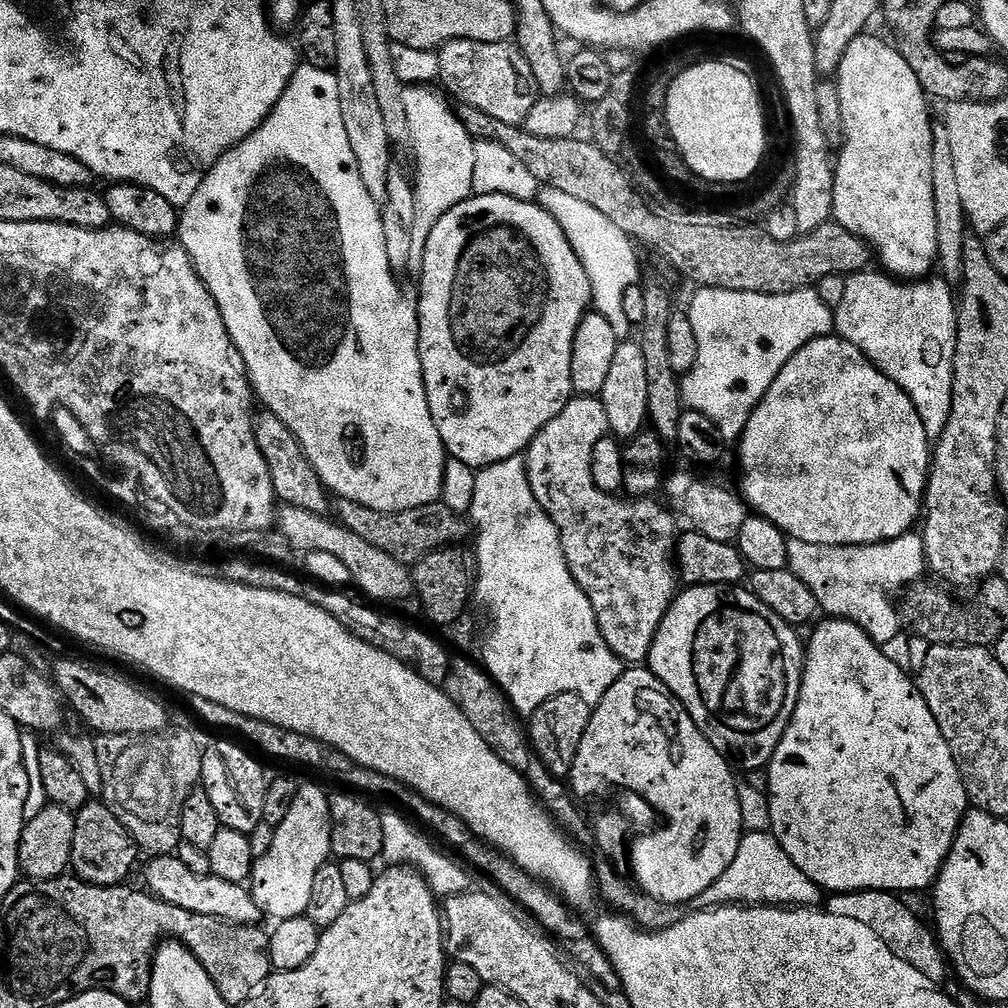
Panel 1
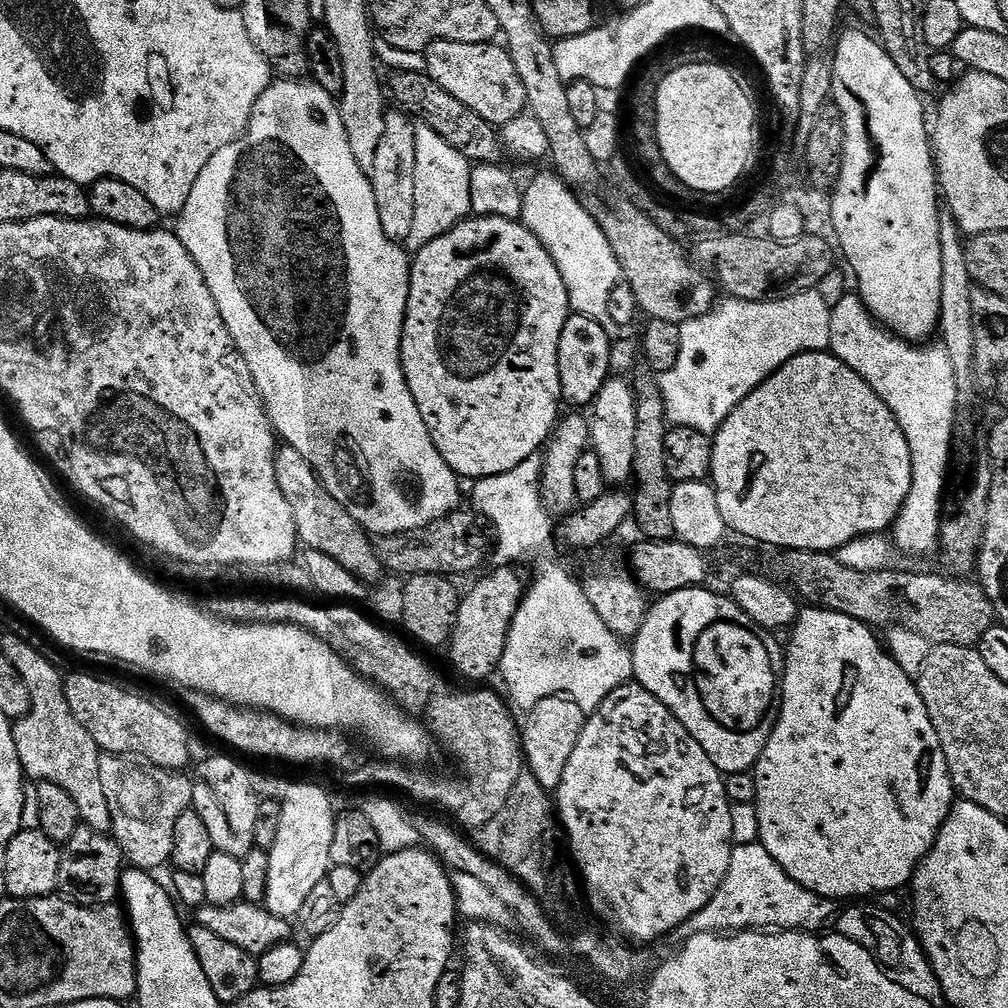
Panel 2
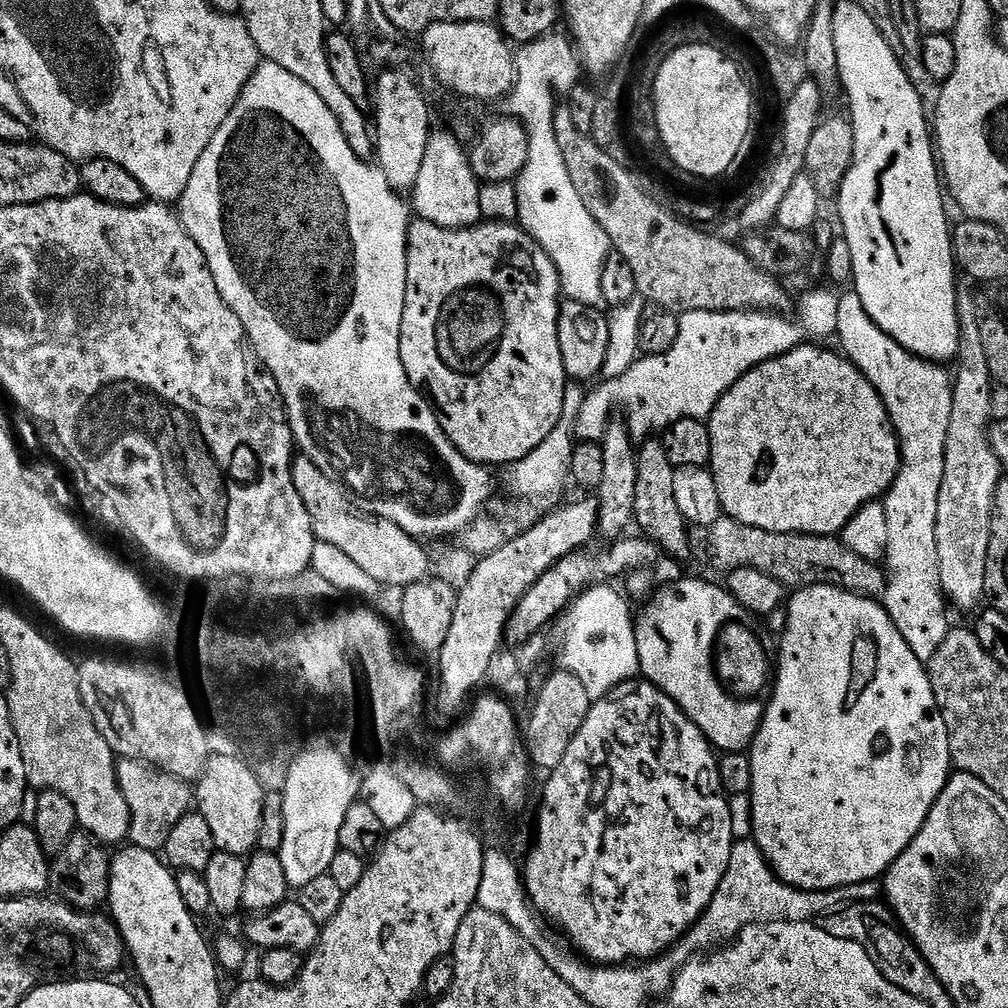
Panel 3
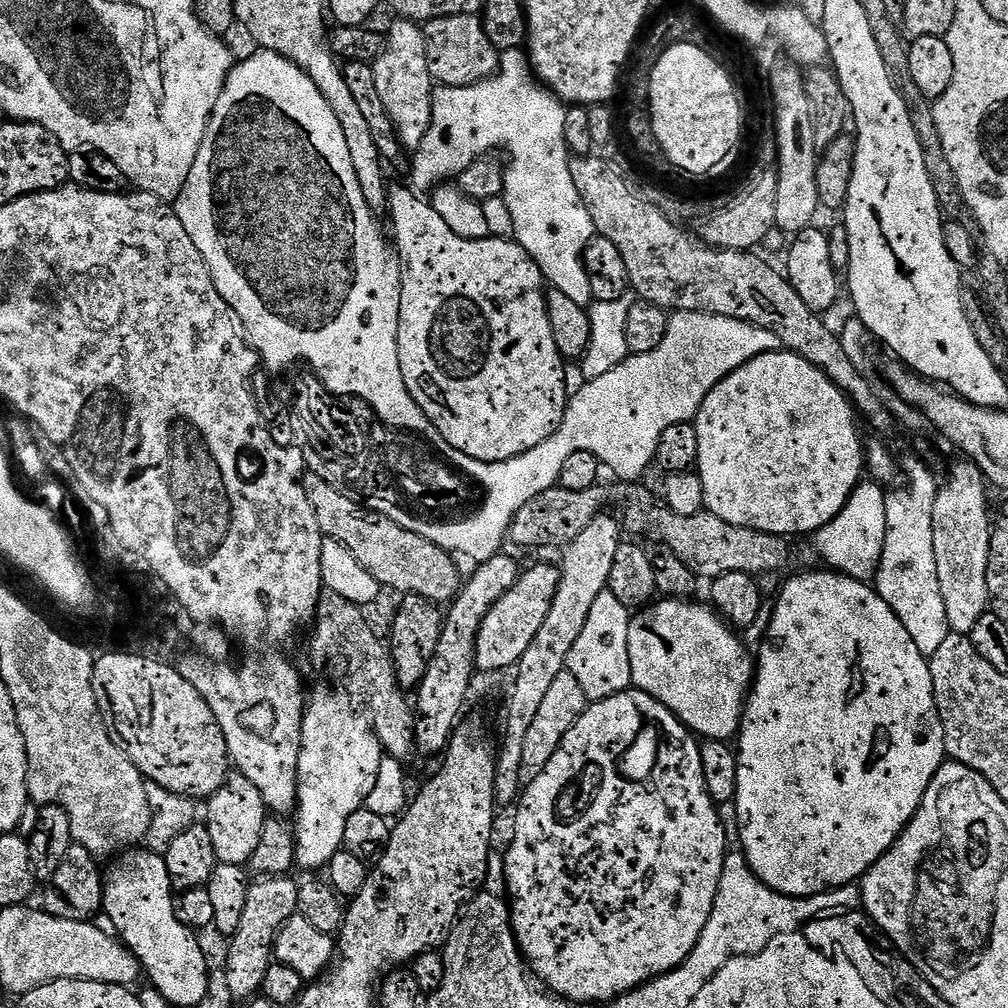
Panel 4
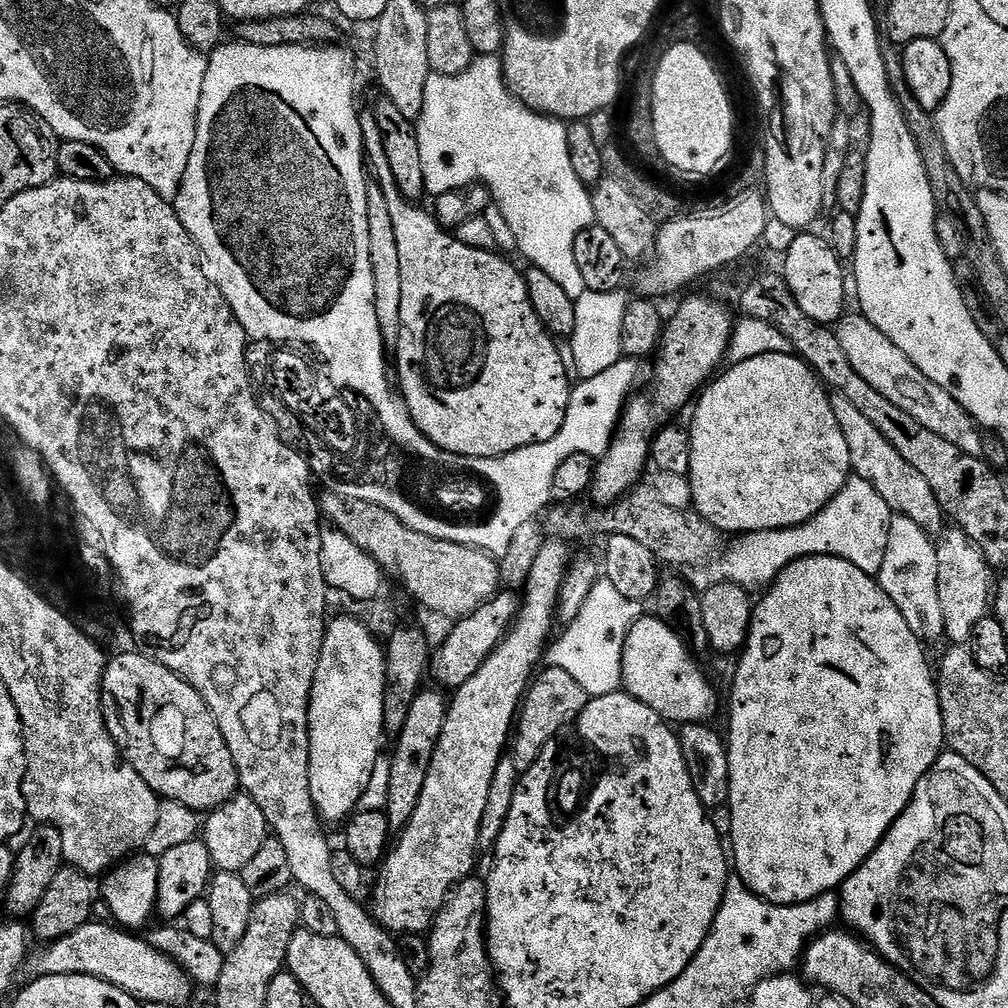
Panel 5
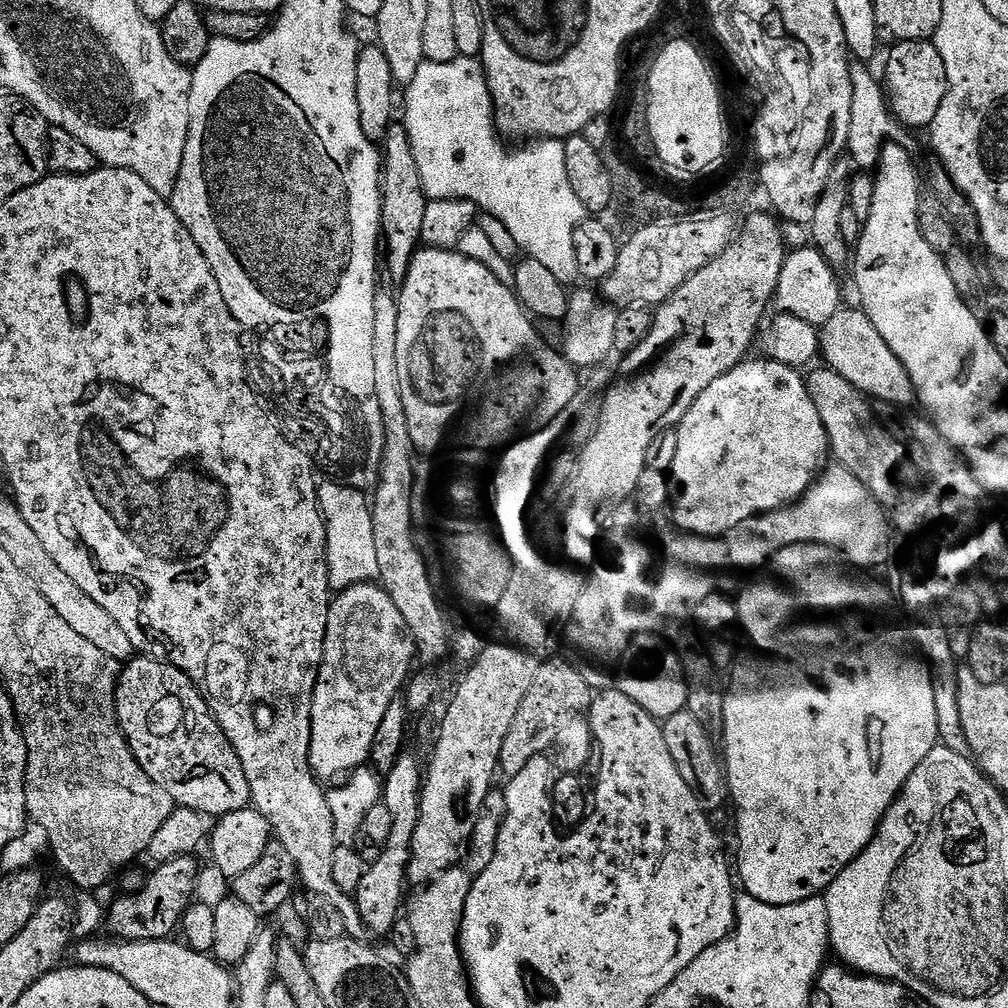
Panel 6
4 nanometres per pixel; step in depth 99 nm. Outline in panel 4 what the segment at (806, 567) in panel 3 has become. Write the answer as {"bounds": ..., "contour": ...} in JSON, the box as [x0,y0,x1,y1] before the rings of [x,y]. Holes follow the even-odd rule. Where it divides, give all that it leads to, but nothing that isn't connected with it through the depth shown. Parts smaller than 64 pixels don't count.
{"bounds":[616,482,791,580],"contour":[[[622,482],[616,486],[616,496],[622,508],[620,522],[623,531],[627,535],[636,535],[633,536],[636,538],[652,532],[658,534],[659,541],[670,545],[674,554],[682,558],[699,579],[713,580],[732,572],[764,576],[779,573],[778,570],[789,564],[791,543],[785,537],[734,526],[707,510],[694,515],[674,514],[657,493],[655,495],[644,486],[640,482]]]}

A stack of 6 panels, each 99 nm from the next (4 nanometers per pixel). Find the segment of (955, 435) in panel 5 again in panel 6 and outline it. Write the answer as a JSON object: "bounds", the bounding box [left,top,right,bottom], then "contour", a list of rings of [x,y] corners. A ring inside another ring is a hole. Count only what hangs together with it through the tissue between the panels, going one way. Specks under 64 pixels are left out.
{"bounds":[819,307,917,410],"contour":[[[840,307],[819,329],[819,334],[823,363],[842,374],[842,378],[846,378],[846,382],[864,393],[865,397],[882,404],[895,404],[905,410],[917,403],[916,387],[910,380],[910,374],[906,374],[906,366],[898,362],[898,354],[886,346],[886,338],[878,334],[874,322],[870,322],[870,318],[859,307]]]}

